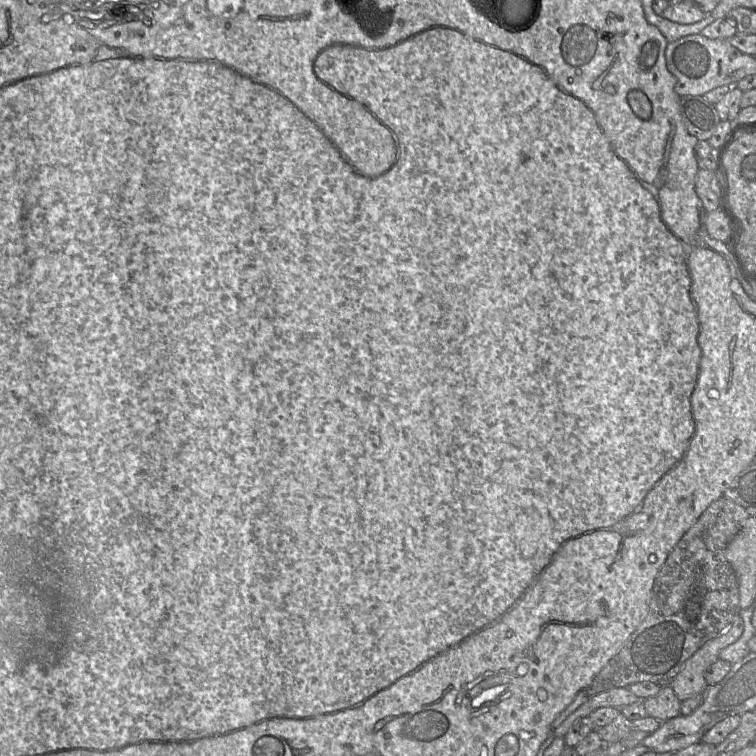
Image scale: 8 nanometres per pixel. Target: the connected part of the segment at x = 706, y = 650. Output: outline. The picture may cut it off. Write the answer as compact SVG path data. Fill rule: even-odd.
M737 616L725 632L707 642L684 663L669 685L681 702L705 692L706 670L719 659L721 650L740 638L743 628L743 620Z

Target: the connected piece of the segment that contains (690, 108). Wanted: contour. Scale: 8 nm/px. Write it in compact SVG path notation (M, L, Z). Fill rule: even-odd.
M684 95L679 98L680 115L685 128L697 140L709 140L721 121L715 105L703 96Z

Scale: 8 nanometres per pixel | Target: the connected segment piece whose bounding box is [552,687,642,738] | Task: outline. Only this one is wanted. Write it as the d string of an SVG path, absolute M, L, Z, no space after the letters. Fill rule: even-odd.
M627 687L612 688L590 697L576 711L569 715L557 728L552 731L555 737L564 738L571 726L579 719L589 715L601 707L620 708L642 701L629 691Z

